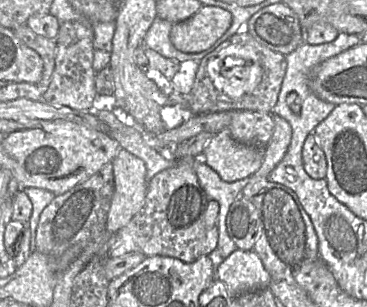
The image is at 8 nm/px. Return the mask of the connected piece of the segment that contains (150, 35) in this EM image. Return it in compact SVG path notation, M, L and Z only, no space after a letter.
M156 17L145 36L144 45L163 57L176 59L179 62L188 60L201 61L203 57L209 54L208 50L200 53L184 53L176 49L170 39L173 25L173 23L167 20Z

